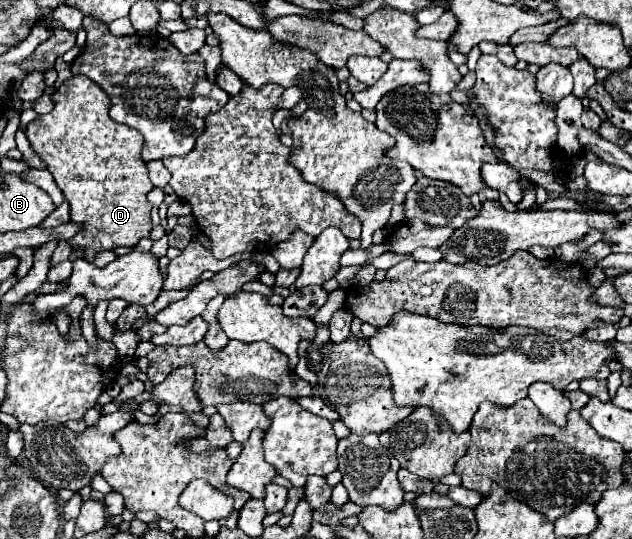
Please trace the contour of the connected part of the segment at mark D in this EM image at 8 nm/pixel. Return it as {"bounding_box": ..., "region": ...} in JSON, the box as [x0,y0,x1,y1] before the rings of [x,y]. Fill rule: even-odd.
{"bounding_box":[26,77,154,261],"region":[[[72,77],[64,81],[54,93],[54,109],[26,125],[26,135],[32,149],[46,163],[48,171],[54,175],[56,185],[62,189],[66,201],[70,203],[70,221],[82,225],[70,245],[74,251],[84,251],[86,261],[94,261],[100,251],[132,247],[142,237],[150,237],[150,203],[146,199],[148,191],[154,187],[148,179],[146,163],[140,159],[142,135],[136,129],[128,129],[108,117],[110,99],[108,95],[88,77]]]}

